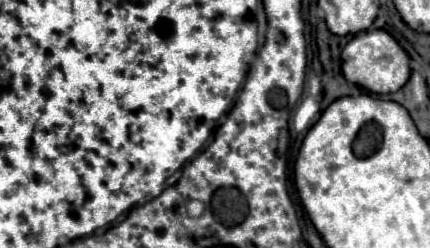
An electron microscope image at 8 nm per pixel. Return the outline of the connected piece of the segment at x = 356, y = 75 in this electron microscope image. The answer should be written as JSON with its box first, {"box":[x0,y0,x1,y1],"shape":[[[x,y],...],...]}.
{"box":[342,30,410,94],"shape":[[[366,30],[356,34],[342,50],[344,78],[374,94],[398,92],[410,78],[410,56],[386,30]]]}

